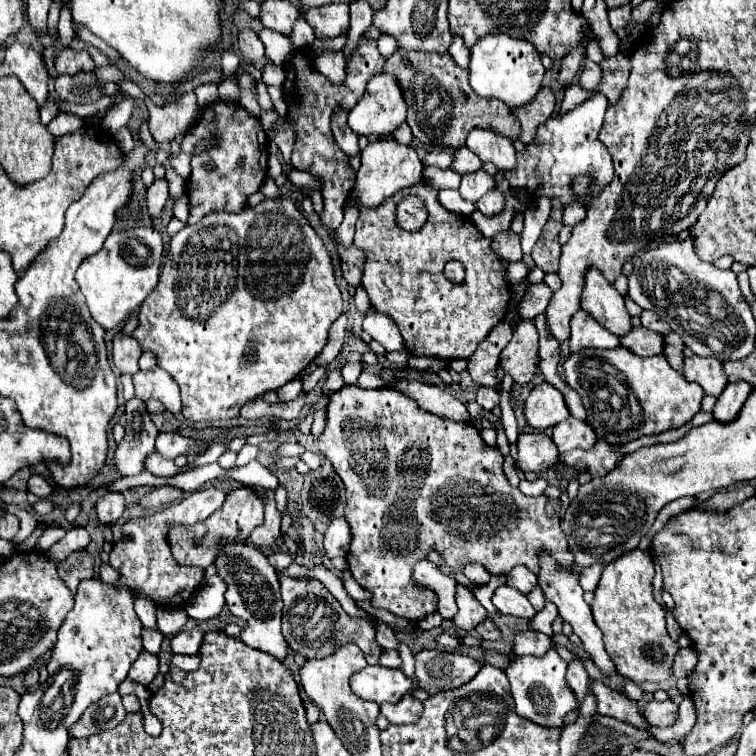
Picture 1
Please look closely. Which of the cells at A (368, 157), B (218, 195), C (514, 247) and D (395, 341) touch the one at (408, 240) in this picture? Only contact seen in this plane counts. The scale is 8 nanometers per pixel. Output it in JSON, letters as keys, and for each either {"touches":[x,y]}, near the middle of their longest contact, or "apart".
{"A":{"touches":[390,196]},"B":"apart","C":{"touches":[497,252]},"D":{"touches":[394,323]}}

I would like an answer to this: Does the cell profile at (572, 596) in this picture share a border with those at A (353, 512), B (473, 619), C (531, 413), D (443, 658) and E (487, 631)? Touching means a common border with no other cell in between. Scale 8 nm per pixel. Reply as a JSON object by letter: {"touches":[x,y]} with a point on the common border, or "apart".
{"A":{"touches":[550,555]},"B":"apart","C":"apart","D":"apart","E":"apart"}

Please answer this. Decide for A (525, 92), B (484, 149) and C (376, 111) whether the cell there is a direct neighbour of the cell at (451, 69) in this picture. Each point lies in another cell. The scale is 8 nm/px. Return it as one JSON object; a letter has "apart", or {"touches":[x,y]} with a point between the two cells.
{"A":{"touches":[485,97]},"B":{"touches":[490,129]},"C":{"touches":[403,96]}}

